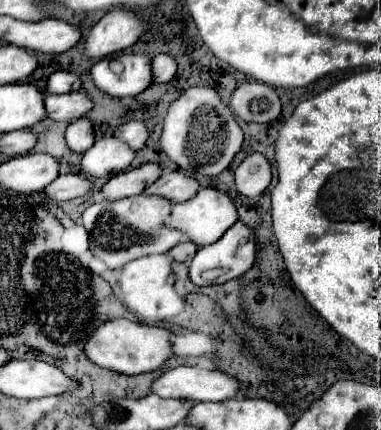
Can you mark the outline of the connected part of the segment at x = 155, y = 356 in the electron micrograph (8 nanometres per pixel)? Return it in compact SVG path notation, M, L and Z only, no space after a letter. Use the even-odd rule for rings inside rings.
M112 319L100 329L92 333L88 339L88 345L84 345L84 351L88 359L104 369L112 369L124 375L138 375L160 369L170 357L174 357L172 351L172 331L162 327L150 327L128 319Z

